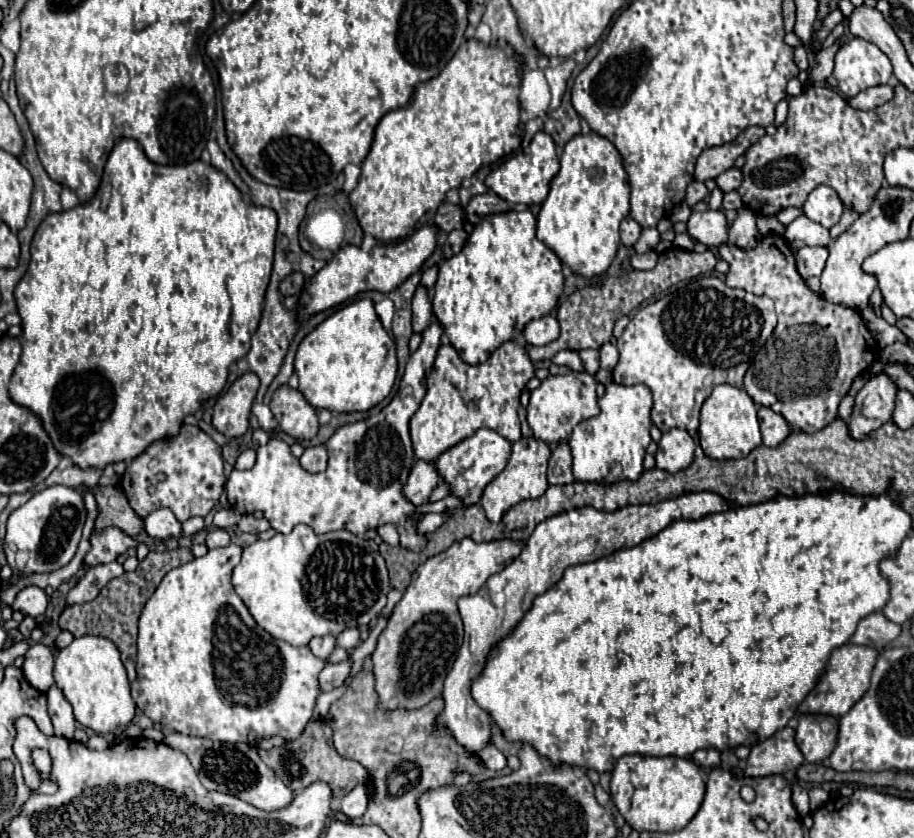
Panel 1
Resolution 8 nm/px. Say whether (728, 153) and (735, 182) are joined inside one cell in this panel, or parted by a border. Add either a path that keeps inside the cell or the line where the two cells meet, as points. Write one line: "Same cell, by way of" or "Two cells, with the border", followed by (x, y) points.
Two cells, with the border (713, 183), (714, 179), (718, 178), (721, 174), (723, 174), (725, 170), (729, 170), (729, 168), (733, 167)

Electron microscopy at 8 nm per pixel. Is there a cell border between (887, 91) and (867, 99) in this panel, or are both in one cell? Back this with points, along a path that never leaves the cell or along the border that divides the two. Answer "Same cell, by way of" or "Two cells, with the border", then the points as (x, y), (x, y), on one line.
Same cell, by way of (875, 91)

